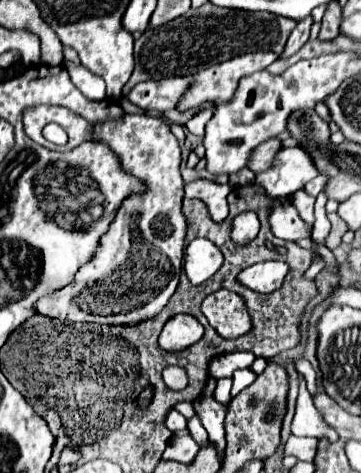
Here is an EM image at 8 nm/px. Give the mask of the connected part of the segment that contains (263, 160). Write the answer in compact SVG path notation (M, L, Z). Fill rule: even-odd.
M279 138L269 140L267 144L261 144L261 146L255 150L255 156L251 158L249 168L251 168L253 172L263 172L263 170L267 170L267 168L273 164L273 160L275 160L275 152L279 152L279 150L281 150L281 140L279 140Z

